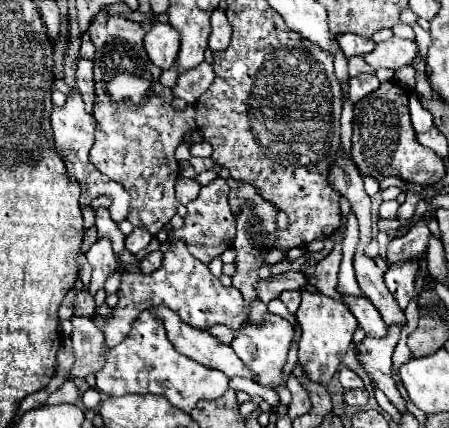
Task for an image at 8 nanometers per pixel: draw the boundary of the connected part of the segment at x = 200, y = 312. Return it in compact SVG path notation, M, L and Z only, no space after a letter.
M173 240L169 244L169 250L163 254L161 266L153 274L121 274L121 286L119 286L119 302L111 310L109 316L93 316L95 326L103 332L105 336L105 346L117 346L125 334L129 334L131 324L135 322L137 314L149 306L167 306L171 308L185 324L207 330L215 324L225 324L231 330L239 330L243 322L247 320L245 312L245 302L241 292L237 292L233 286L225 288L203 264L201 260L193 258L191 252L187 250L183 240Z

